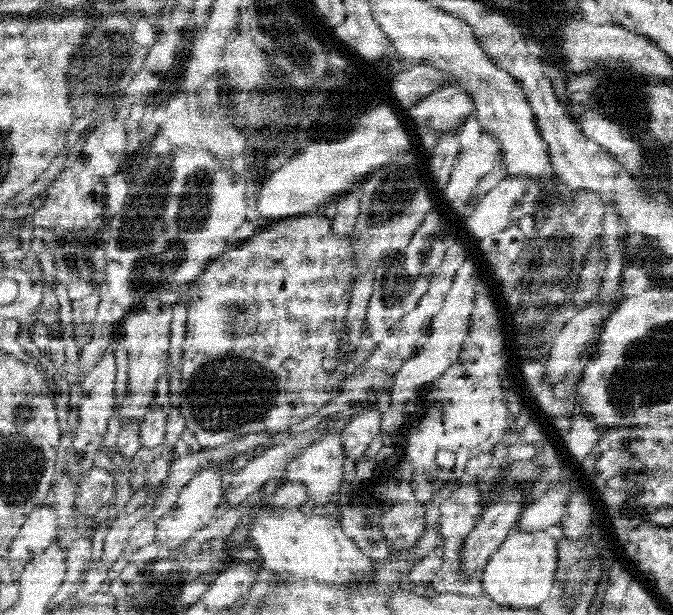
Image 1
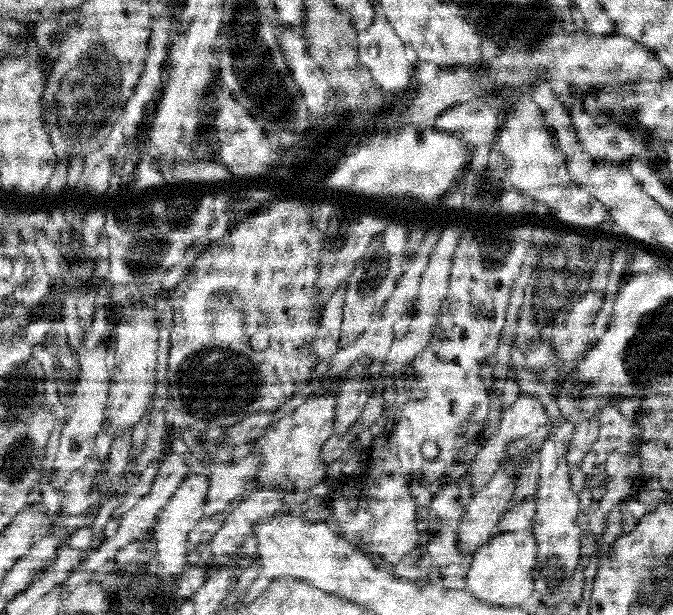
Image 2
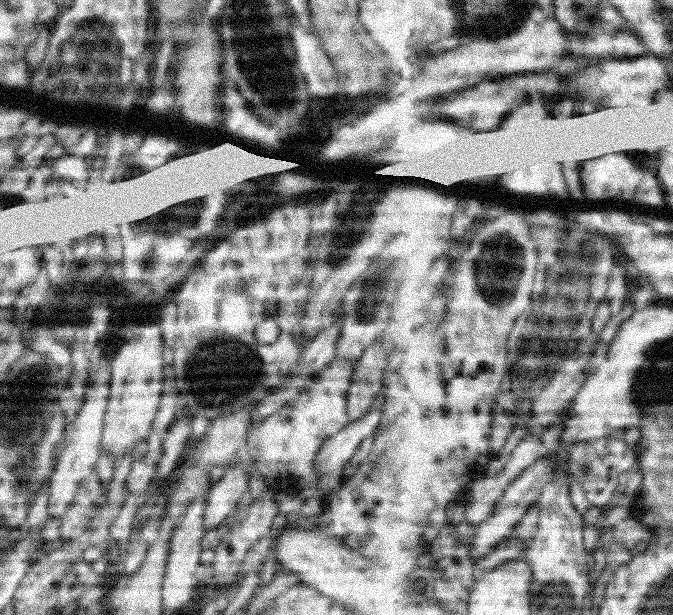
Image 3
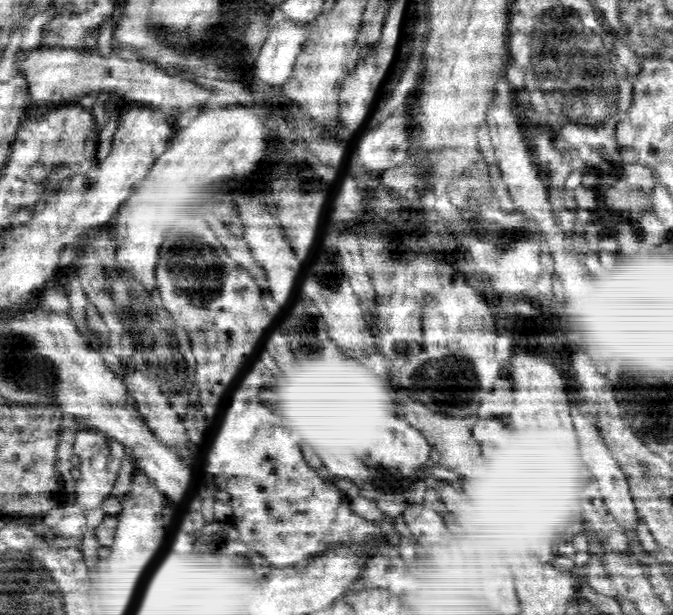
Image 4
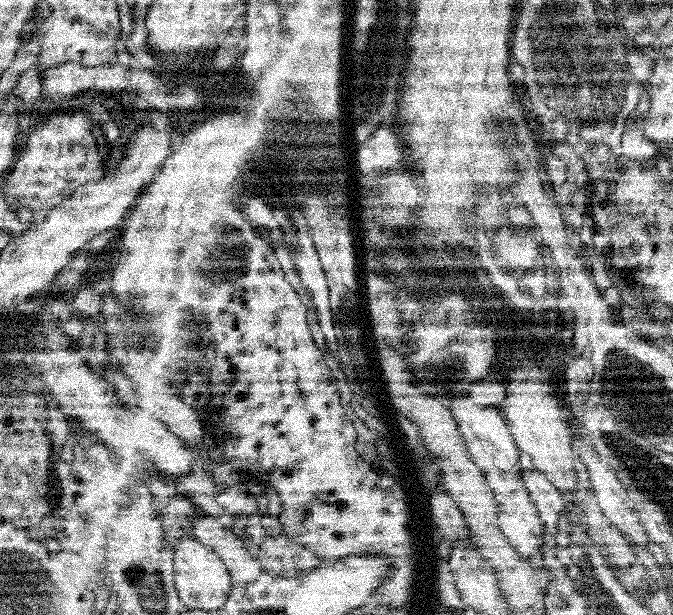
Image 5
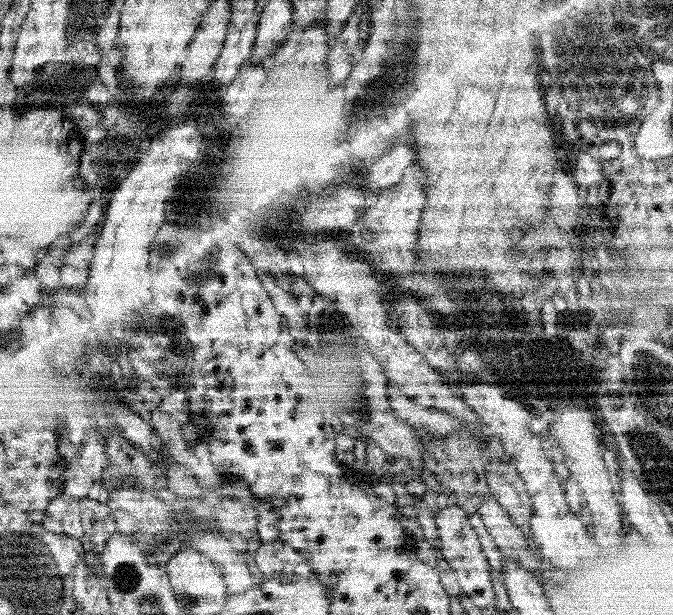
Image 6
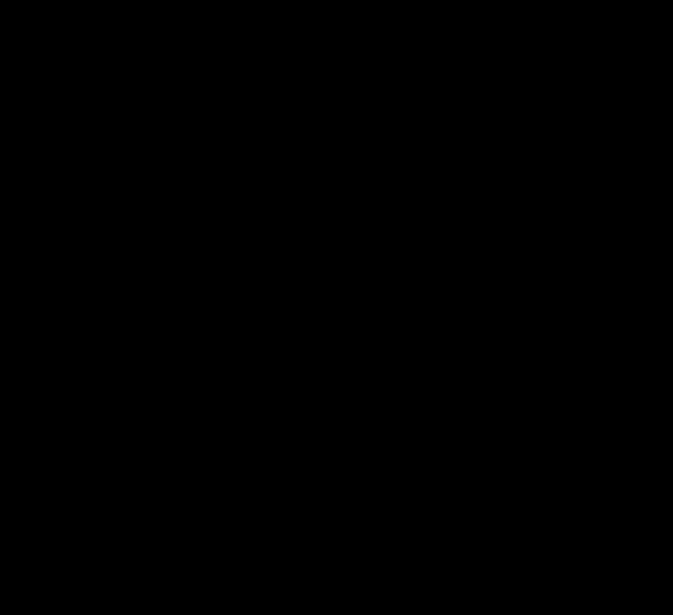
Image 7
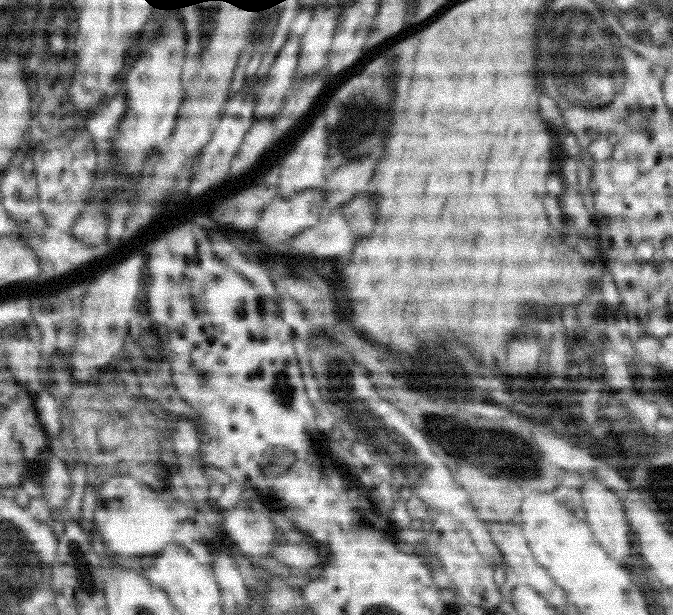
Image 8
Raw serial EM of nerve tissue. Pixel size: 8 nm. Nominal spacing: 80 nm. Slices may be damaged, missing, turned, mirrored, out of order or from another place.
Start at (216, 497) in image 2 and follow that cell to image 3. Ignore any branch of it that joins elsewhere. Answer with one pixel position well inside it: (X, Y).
(221, 496)

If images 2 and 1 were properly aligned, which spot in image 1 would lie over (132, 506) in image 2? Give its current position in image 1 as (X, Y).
(136, 514)

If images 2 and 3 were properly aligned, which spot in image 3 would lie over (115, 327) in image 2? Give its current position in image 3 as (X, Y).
(121, 330)

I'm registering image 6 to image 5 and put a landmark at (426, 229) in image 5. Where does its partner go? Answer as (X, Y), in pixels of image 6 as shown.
(441, 233)

